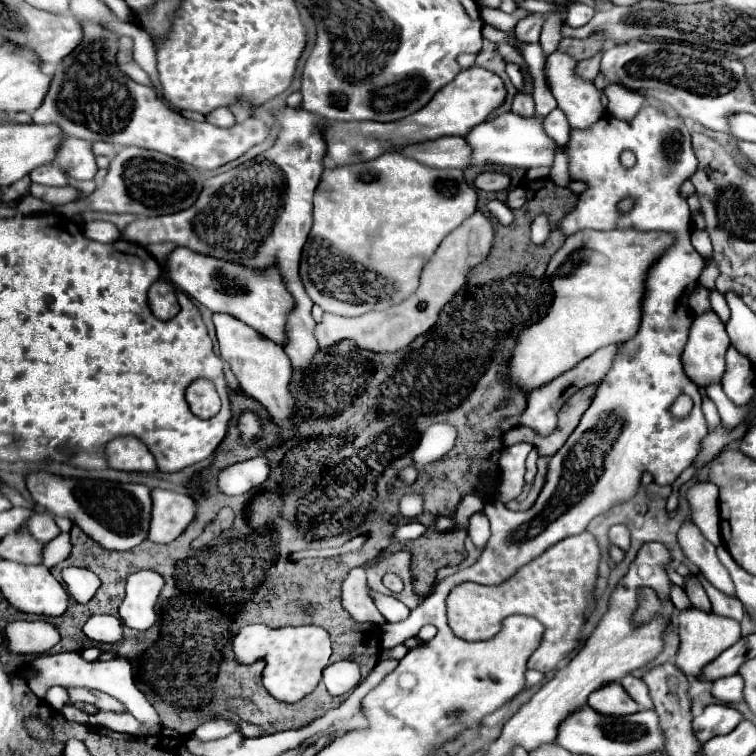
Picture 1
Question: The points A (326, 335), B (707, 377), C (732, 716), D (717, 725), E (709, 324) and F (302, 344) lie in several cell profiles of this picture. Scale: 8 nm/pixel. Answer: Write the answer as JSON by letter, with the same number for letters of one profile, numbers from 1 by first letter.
{"A":1,"B":2,"C":3,"D":3,"E":2,"F":4}

